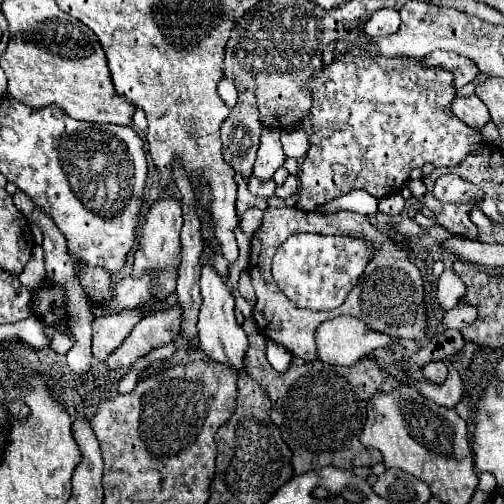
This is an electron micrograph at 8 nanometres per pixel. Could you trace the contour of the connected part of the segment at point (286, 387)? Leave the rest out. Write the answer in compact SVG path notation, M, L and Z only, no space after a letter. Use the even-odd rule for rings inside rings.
M253 334L249 336L245 370L269 392L273 404L271 420L279 426L283 440L293 452L295 474L319 470L329 464L351 470L357 466L373 466L383 460L377 450L365 448L359 442L359 436L367 420L369 398L377 390L395 390L401 382L393 380L373 358L363 358L349 368L315 360L301 366L291 364L285 374L277 374L265 358L263 336Z

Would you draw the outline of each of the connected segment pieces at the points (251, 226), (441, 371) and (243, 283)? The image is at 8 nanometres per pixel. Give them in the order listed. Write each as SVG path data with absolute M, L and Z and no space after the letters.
M249 208L243 216L241 216L241 230L245 234L253 234L255 230L259 230L259 224L261 224L261 216L263 216L263 210L261 208Z
M431 362L427 366L423 366L423 374L427 380L431 380L433 384L443 384L449 376L449 370L443 362Z
M243 270L241 272L241 278L239 278L239 292L241 292L241 296L245 298L245 300L249 300L249 302L255 302L255 290L253 290L253 284L251 284L251 276L249 276L249 272L247 270Z

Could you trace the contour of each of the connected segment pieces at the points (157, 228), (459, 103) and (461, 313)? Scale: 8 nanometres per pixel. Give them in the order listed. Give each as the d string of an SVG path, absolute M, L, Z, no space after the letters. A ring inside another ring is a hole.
M163 194L161 198L157 198L147 214L145 214L145 222L141 224L141 232L139 232L139 248L135 252L135 264L133 264L133 274L141 276L145 270L157 268L161 270L159 278L153 282L151 292L155 298L165 300L177 284L177 264L179 264L179 252L181 252L181 244L179 244L179 232L181 232L181 206L179 200L173 194Z
M455 96L451 102L451 112L461 118L465 124L473 126L473 128L481 128L485 126L485 122L489 120L489 112L487 106L479 100L479 96Z
M461 300L455 308L445 312L443 324L447 328L455 328L455 330L463 330L469 324L473 324L477 320L477 308L473 304L469 304L467 300Z

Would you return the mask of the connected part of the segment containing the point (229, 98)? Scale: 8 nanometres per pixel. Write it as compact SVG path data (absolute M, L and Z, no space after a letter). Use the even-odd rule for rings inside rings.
M223 78L223 80L219 82L217 92L219 92L221 98L227 102L227 106L233 108L233 104L235 104L235 100L237 100L237 88L235 88L227 78Z

